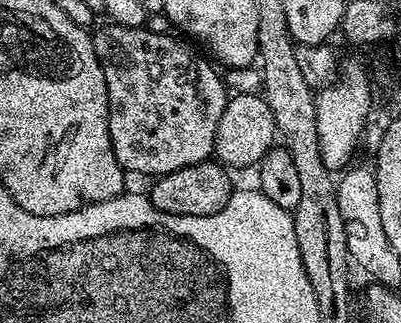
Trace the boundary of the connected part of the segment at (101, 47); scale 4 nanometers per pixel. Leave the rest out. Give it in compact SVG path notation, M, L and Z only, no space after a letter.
M110 22L107 27L98 26L92 32L93 44L95 45L95 53L99 57L99 65L103 69L103 81L107 81L107 101L109 102L109 136L111 137L111 145L113 152L117 158L117 164L121 166L121 170L126 173L138 171L141 175L149 175L148 177L160 177L171 173L175 169L183 169L187 165L195 165L196 163L206 162L214 154L213 146L215 145L215 137L219 129L219 117L223 117L223 109L227 102L227 88L225 80L219 74L218 68L214 66L208 58L200 59L194 48L188 42L180 43L177 39L172 39L169 35L164 35L161 31L148 31L148 26L135 28L127 28L121 24Z

